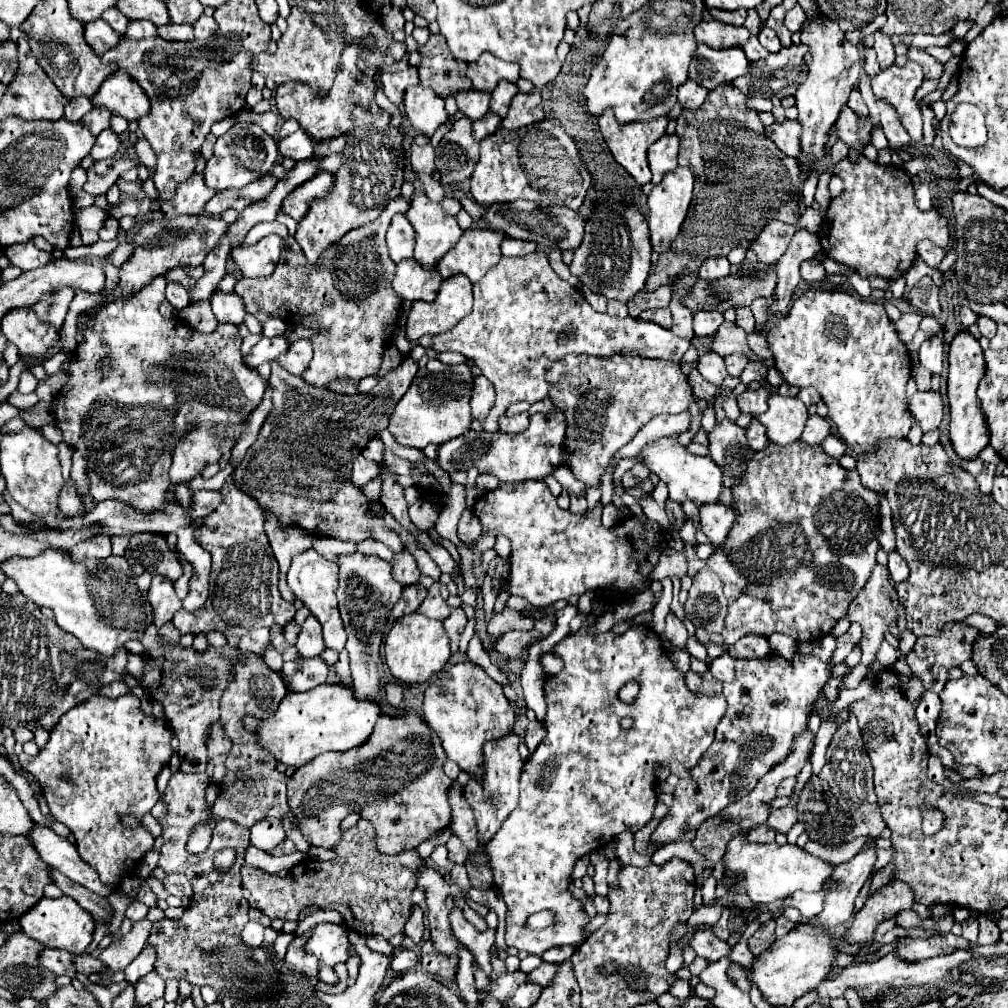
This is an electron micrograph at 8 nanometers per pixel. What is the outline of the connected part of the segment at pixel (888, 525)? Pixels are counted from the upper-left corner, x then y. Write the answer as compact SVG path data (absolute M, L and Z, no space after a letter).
M883 494L879 496L879 518L881 518L881 532L877 536L877 540L881 542L881 548L885 552L893 552L895 550L895 530L893 530L893 522L891 522L891 510L887 506L887 500Z

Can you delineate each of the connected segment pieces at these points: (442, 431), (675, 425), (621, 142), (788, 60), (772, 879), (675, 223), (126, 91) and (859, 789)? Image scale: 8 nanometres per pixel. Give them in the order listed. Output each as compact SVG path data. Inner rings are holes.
M429 360L425 368L417 372L405 396L397 402L387 430L395 436L401 446L411 446L423 450L429 444L445 444L451 438L469 432L473 422L469 408L469 392L473 390L473 376L465 364L441 364L439 360Z
M689 410L681 412L681 414L660 414L650 420L629 444L625 444L613 458L609 466L617 466L623 458L631 458L635 456L645 444L661 438L661 436L673 436L673 434L681 434L687 432L691 428L691 414Z
M603 112L599 118L599 132L603 134L609 152L613 154L615 162L635 178L639 186L651 182L651 172L645 160L647 148L665 134L665 128L667 118L627 124L625 128L613 120L613 112Z
M803 44L781 48L777 54L769 54L759 62L751 62L751 72L731 82L731 86L743 90L743 94L747 94L749 98L753 96L751 92L761 92L763 98L793 96L797 90L795 68L805 68L803 54ZM755 70L759 70L759 74L755 74Z
M747 834L735 836L729 842L729 848L725 852L725 874L723 874L723 882L725 884L733 884L731 876L735 872L745 872L745 878L739 882L739 886L743 886L747 890L747 896L755 902L755 904L767 903L771 898L788 897L797 889L804 889L806 892L818 892L823 888L827 878L833 874L833 864L827 864L811 854L807 854L803 848L799 848L797 844L755 844L755 842L747 842Z
M677 166L675 172L667 172L663 180L651 190L649 194L649 230L651 230L651 244L655 252L669 250L669 242L677 236L687 216L687 208L691 204L693 182L695 182L695 174L685 166Z
M115 70L97 90L97 94L91 98L93 106L105 106L109 108L115 116L123 116L125 120L137 120L137 116L145 116L149 112L149 98L145 92L141 92L141 86L125 72L125 70Z
M849 714L849 720L839 726L839 730L833 736L833 742L827 750L827 762L823 770L819 772L819 778L829 784L829 790L837 798L839 808L845 812L845 816L851 820L851 832L845 834L845 842L851 842L853 838L865 836L865 838L879 838L885 830L885 822L881 818L877 796L873 792L873 768L871 760L863 750L861 732L857 728L857 720L853 714Z

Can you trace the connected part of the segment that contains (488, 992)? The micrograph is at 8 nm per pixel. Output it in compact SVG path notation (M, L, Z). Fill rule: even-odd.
M507 972L507 974L501 974L497 976L495 980L489 982L489 986L485 988L485 992L479 990L479 1004L489 996L489 998L495 998L499 1002L505 1002L507 998L513 996L513 992L517 990L517 986L521 986L523 982L527 982L527 974L523 972Z

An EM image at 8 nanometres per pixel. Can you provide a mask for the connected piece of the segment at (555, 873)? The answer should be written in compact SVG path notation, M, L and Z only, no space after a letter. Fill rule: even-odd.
M585 624L575 636L563 638L553 648L553 652L563 658L565 668L557 676L549 676L545 682L547 738L523 766L519 806L501 824L495 838L485 844L495 886L503 894L509 908L505 942L508 947L529 954L541 954L563 944L575 948L587 938L585 928L589 924L589 916L583 910L583 904L575 900L569 890L575 862L585 854L603 848L623 830L637 832L651 822L655 808L655 760L677 758L685 768L693 768L711 746L715 728L727 708L723 694L707 696L695 694L687 688L685 676L681 676L681 672L669 660L659 636L651 628L631 626L625 634L605 632L599 636L589 636L587 626L589 624ZM627 682L639 684L639 694L631 704L623 704L617 698L621 684ZM625 716L635 720L635 728L623 730L619 726L619 720ZM539 910L557 912L555 924L542 930L529 928L529 916Z

